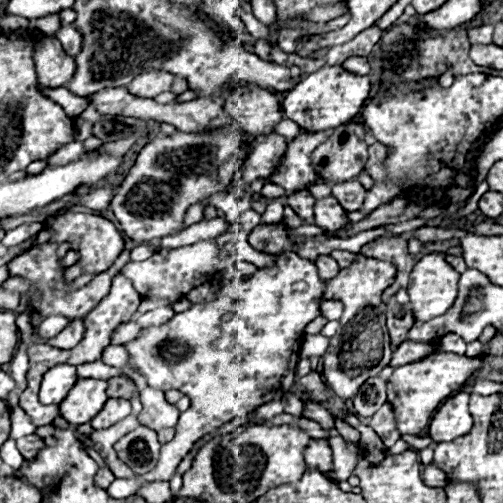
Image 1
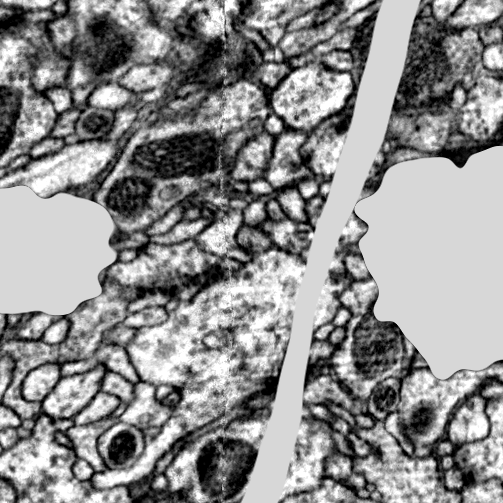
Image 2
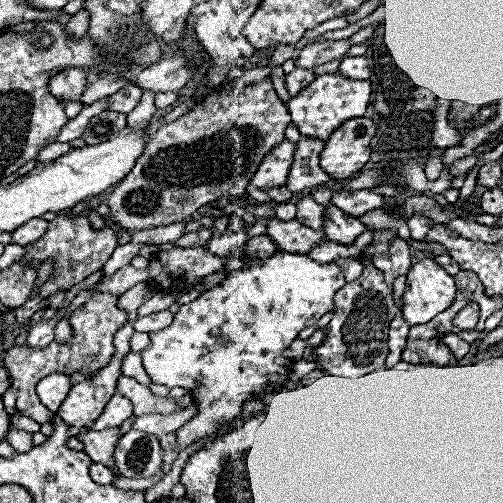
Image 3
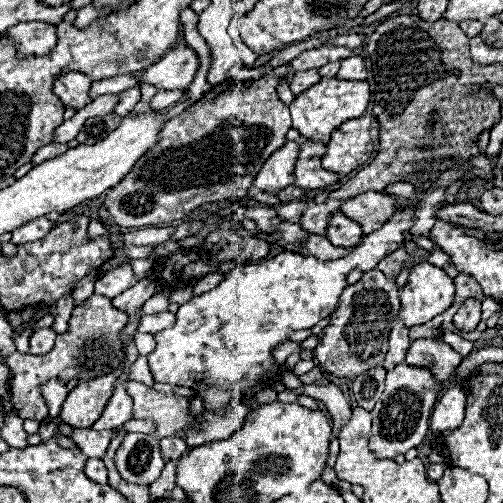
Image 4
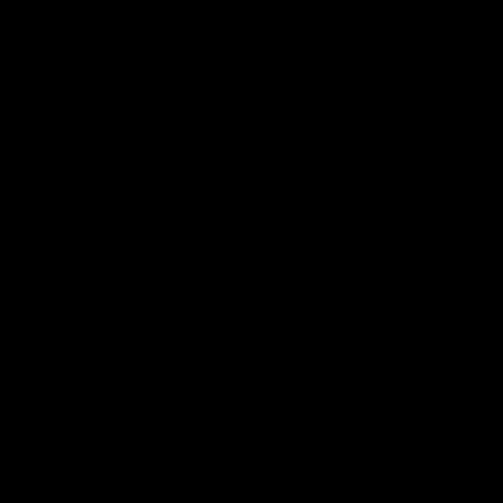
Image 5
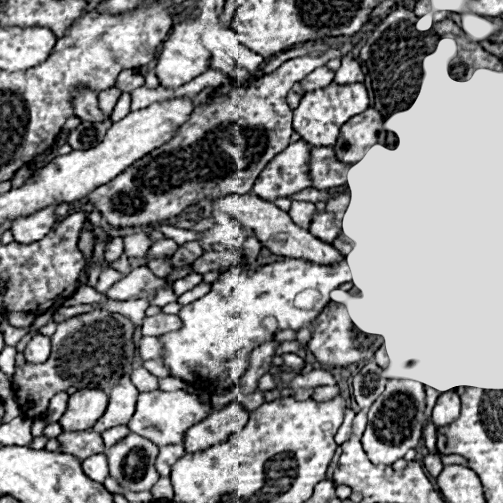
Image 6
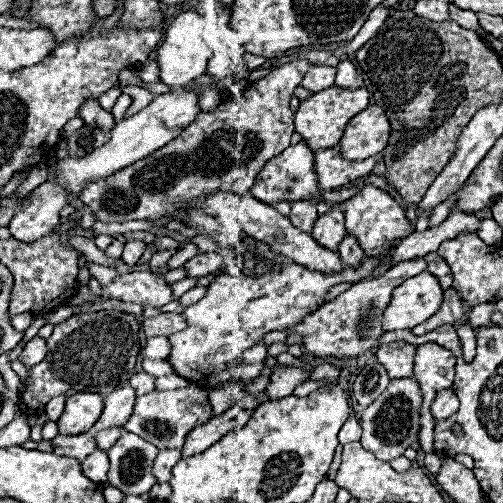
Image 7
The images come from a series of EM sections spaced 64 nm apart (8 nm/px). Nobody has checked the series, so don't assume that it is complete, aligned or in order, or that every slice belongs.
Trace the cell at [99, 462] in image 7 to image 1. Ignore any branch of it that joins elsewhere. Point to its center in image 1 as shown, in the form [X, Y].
[103, 479]

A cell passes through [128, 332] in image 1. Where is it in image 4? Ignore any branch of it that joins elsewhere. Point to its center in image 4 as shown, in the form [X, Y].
[145, 343]

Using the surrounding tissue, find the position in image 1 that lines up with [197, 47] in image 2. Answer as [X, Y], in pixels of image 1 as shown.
[209, 51]

